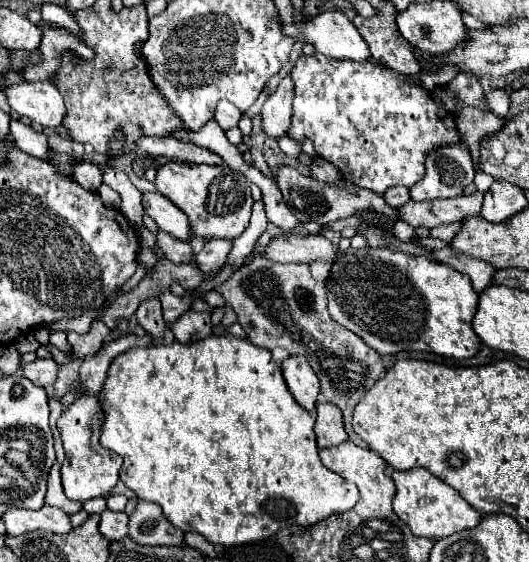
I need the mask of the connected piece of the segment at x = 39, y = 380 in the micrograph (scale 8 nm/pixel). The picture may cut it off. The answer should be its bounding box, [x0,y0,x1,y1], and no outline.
[22,358,58,390]

